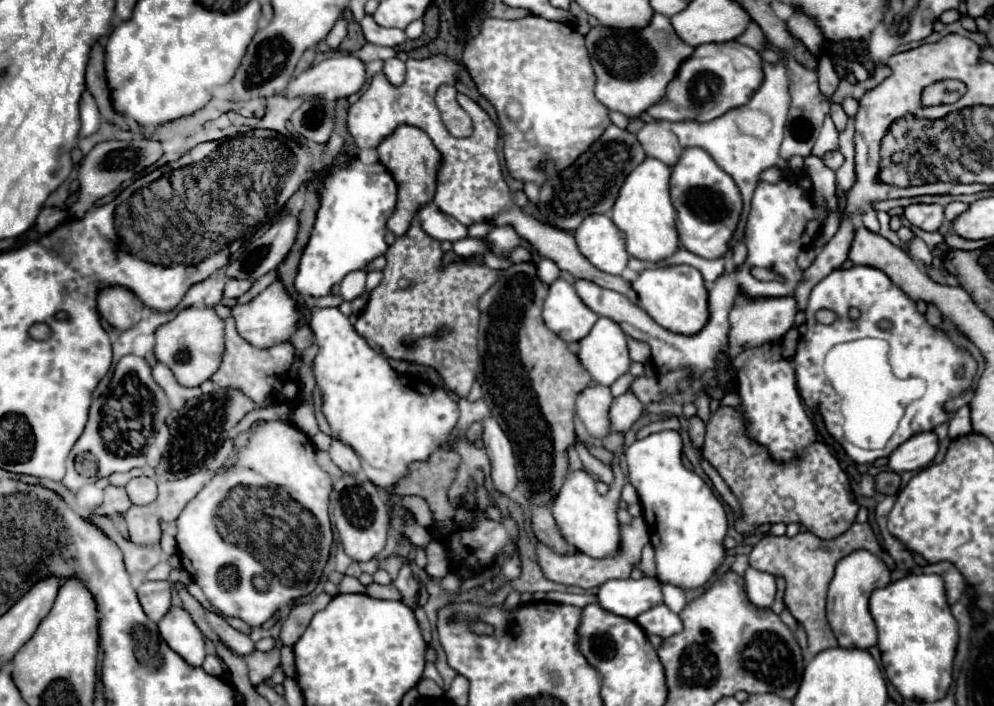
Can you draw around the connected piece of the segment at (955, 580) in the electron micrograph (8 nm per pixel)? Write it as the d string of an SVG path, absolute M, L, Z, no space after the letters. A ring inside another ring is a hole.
M944 561L944 563L936 563L936 565L916 567L916 569L906 571L906 573L892 571L892 581L898 581L898 579L902 579L902 577L908 575L908 573L936 573L936 575L942 575L942 579L944 579L944 587L946 587L946 599L948 599L950 605L956 603L956 601L962 597L964 589L968 587L966 581L964 581L964 577L960 575L960 571L958 571L952 563L946 563L946 561Z

